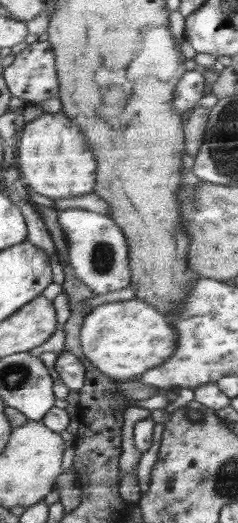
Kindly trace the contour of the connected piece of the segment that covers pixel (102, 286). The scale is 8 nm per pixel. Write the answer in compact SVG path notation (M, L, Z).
M70 208L60 212L60 221L70 246L69 258L79 280L83 280L99 296L132 284L134 271L130 258L130 243L125 231L113 217L99 211Z

